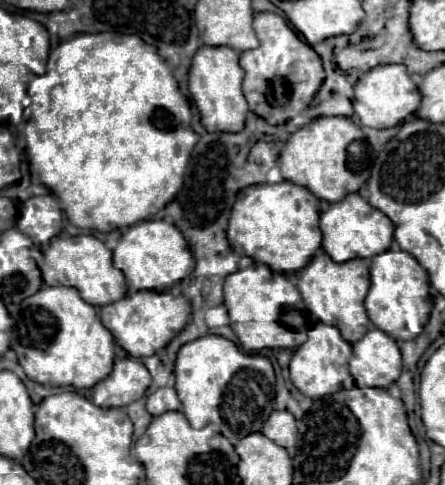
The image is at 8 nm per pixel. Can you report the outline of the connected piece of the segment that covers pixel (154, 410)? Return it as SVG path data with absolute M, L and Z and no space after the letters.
M158 388L154 394L146 400L146 410L152 416L160 416L166 410L180 410L180 400L176 396L174 388Z

